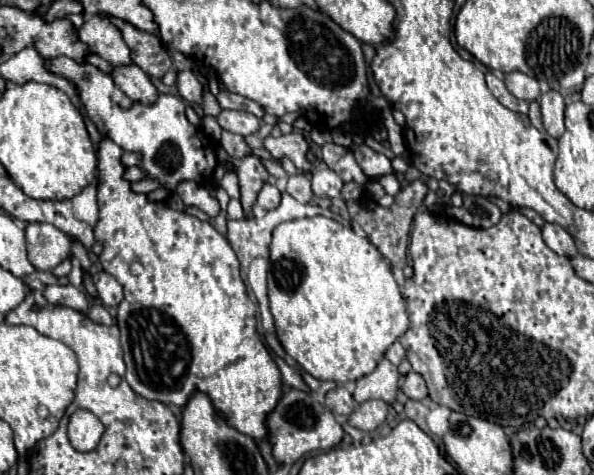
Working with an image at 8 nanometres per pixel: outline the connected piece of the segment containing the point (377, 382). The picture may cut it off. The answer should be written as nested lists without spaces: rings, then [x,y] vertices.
[[[381,359],[373,373],[357,379],[353,397],[357,403],[369,399],[381,399],[387,401],[387,405],[393,405],[397,399],[397,387],[399,387],[397,367],[391,365],[387,359]]]

